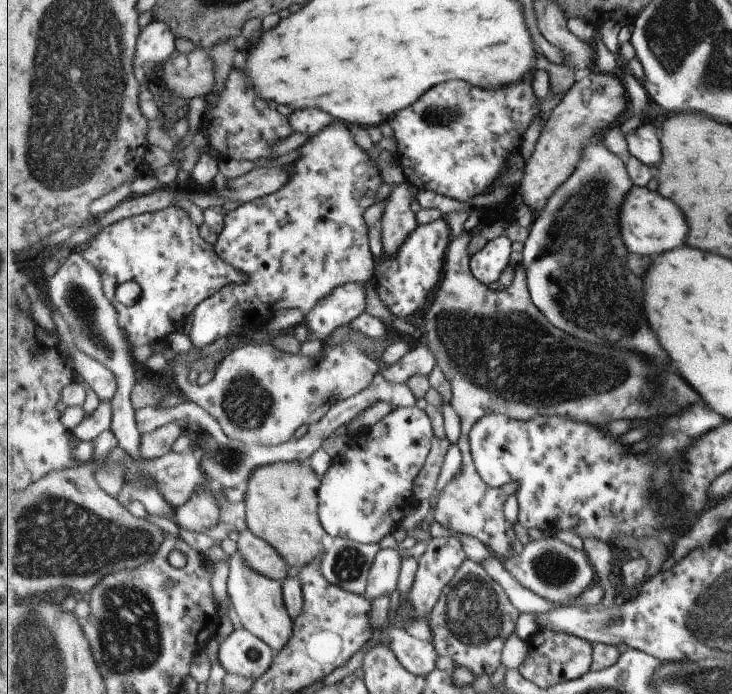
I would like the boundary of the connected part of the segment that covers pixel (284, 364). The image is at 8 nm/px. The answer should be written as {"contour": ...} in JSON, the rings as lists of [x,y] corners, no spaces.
{"contour":[[[263,322],[257,328],[254,339],[250,343],[230,351],[219,362],[214,377],[201,386],[191,383],[187,377],[189,370],[184,368],[189,359],[187,352],[168,351],[167,353],[172,367],[171,380],[173,380],[175,388],[183,393],[188,400],[193,401],[213,416],[224,434],[233,441],[269,446],[282,445],[291,441],[301,426],[315,424],[333,408],[333,405],[369,388],[375,378],[375,372],[379,372],[379,368],[381,368],[381,360],[375,360],[364,349],[361,349],[359,341],[348,341],[343,345],[334,345],[332,349],[329,346],[324,346],[321,352],[312,357],[302,353],[294,355],[285,352],[275,347],[270,340],[272,335],[267,334],[261,327]]]}

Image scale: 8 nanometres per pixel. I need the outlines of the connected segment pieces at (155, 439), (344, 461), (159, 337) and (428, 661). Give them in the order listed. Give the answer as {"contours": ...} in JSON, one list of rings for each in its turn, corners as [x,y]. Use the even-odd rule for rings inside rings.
{"contours":[[[[167,423],[142,436],[141,456],[146,460],[156,459],[172,451],[174,442],[183,434],[183,423]]],[[[396,407],[379,422],[364,428],[350,438],[346,453],[336,458],[324,474],[320,486],[320,519],[330,539],[345,537],[358,543],[379,543],[399,526],[399,522],[412,513],[418,499],[415,497],[416,478],[432,451],[436,432],[432,417],[413,407]]],[[[177,206],[107,225],[81,252],[100,270],[105,294],[115,305],[119,324],[133,346],[165,342],[173,332],[182,332],[185,318],[205,299],[228,284],[248,279],[218,255],[214,245],[201,236],[191,216]],[[131,281],[139,285],[141,294],[134,305],[125,306],[117,300],[117,288]]],[[[394,622],[388,624],[386,629],[391,637],[389,646],[409,672],[427,676],[436,669],[440,653],[437,652],[436,645],[432,641],[419,640],[405,629],[397,627]]]]}

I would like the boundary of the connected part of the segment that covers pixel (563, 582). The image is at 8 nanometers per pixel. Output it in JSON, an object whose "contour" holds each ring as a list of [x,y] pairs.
{"contour":[[[545,535],[543,539],[529,542],[520,548],[516,546],[502,565],[523,585],[553,602],[567,602],[577,598],[584,589],[595,581],[593,565],[587,553],[579,552],[556,537]]]}

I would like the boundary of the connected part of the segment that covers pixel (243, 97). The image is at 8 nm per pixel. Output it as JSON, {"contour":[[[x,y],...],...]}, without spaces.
{"contour":[[[235,65],[229,74],[229,78],[225,84],[223,94],[220,99],[213,105],[207,102],[205,114],[202,118],[203,125],[207,126],[210,134],[210,146],[217,152],[217,160],[221,162],[223,158],[226,160],[233,159],[238,161],[255,162],[257,158],[271,156],[271,146],[274,142],[281,138],[287,138],[293,134],[294,130],[290,123],[290,118],[287,115],[281,115],[277,112],[277,103],[275,101],[265,102],[264,98],[255,94],[256,90],[252,87],[252,81],[242,72],[238,65]]]}

